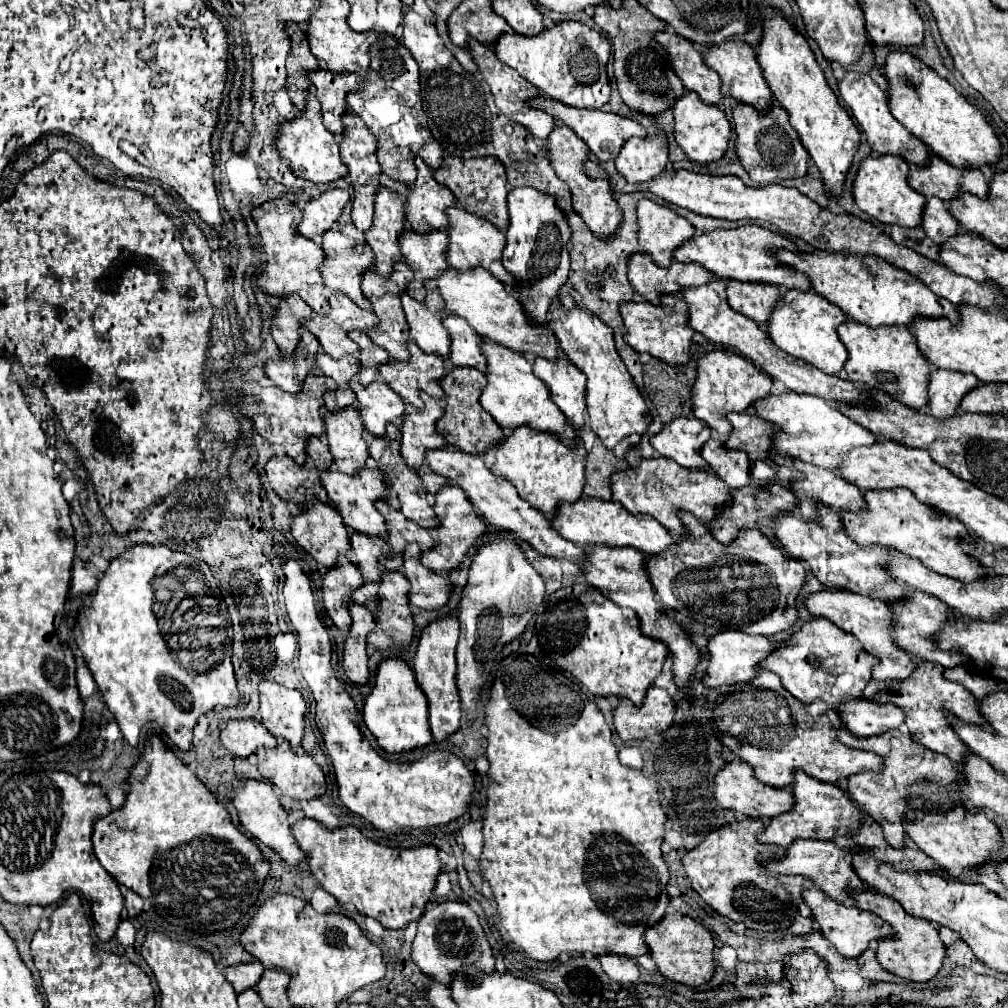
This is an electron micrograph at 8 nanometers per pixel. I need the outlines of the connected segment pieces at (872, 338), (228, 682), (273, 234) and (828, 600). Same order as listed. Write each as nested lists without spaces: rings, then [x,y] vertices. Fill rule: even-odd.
[[[848,320],[840,324],[836,332],[848,350],[848,360],[844,364],[844,370],[848,372],[852,382],[860,382],[866,384],[868,388],[882,390],[910,408],[924,408],[928,404],[926,390],[928,390],[930,368],[926,358],[920,354],[916,340],[912,338],[912,332],[906,326],[872,328]]]
[[[136,544],[136,546],[128,548],[128,550],[122,552],[118,558],[110,560],[110,564],[108,564],[106,572],[102,574],[102,578],[98,578],[98,584],[96,584],[96,590],[92,592],[92,596],[90,596],[90,602],[80,608],[78,620],[76,620],[76,624],[74,624],[74,638],[76,638],[78,648],[80,648],[82,654],[84,654],[86,666],[90,668],[90,672],[92,672],[96,684],[98,684],[98,690],[102,692],[108,710],[114,714],[114,718],[116,718],[116,722],[118,722],[118,726],[120,726],[126,742],[132,744],[132,746],[138,744],[138,732],[140,732],[142,724],[148,722],[148,720],[156,720],[156,722],[162,726],[162,730],[168,734],[168,738],[170,738],[180,750],[188,750],[190,744],[192,744],[192,728],[194,728],[194,724],[196,724],[196,720],[198,720],[200,714],[204,714],[206,710],[210,710],[210,708],[214,708],[214,706],[234,706],[234,704],[238,702],[238,690],[236,690],[234,670],[232,670],[232,662],[230,662],[230,658],[232,658],[232,648],[230,648],[230,644],[196,646],[196,648],[192,648],[190,644],[172,644],[172,632],[170,632],[170,634],[162,634],[162,628],[158,626],[158,618],[156,618],[156,612],[154,612],[156,596],[154,596],[152,580],[154,580],[156,576],[164,576],[166,572],[178,570],[178,568],[182,568],[182,566],[184,566],[184,568],[190,568],[190,578],[206,578],[206,576],[212,578],[212,576],[210,576],[212,572],[210,572],[204,564],[196,564],[196,560],[194,560],[190,554],[184,554],[184,552],[178,552],[178,550],[170,550],[170,548],[164,546],[164,544]],[[182,720],[188,722],[188,728],[182,728],[182,724],[180,724]]]
[[[286,198],[268,200],[268,202],[252,208],[252,220],[258,228],[262,250],[266,252],[266,266],[256,278],[258,288],[264,290],[266,294],[274,294],[274,296],[284,296],[284,294],[296,292],[314,312],[326,314],[328,300],[322,294],[324,284],[322,284],[322,278],[318,272],[318,268],[324,260],[324,252],[322,252],[320,244],[316,244],[314,240],[308,240],[308,238],[300,236],[300,232],[296,232],[296,226],[302,220],[302,212],[298,210],[298,206]]]
[[[820,590],[804,598],[804,606],[812,616],[822,616],[834,622],[838,628],[844,632],[856,636],[860,644],[864,646],[864,652],[872,652],[872,656],[878,658],[878,666],[872,668],[872,678],[874,680],[904,680],[908,678],[916,664],[910,660],[910,656],[892,640],[888,628],[892,624],[890,620],[890,608],[884,604],[884,600],[874,600],[868,596],[856,596],[854,592],[844,592],[844,590]]]

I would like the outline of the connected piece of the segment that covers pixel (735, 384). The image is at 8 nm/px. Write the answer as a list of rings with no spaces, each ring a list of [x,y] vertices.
[[[712,350],[700,356],[696,366],[696,380],[690,388],[692,412],[698,420],[708,424],[712,430],[718,432],[718,436],[724,438],[732,430],[730,422],[726,420],[726,414],[748,410],[754,400],[768,396],[770,388],[772,388],[772,378],[766,372],[758,370],[744,356],[728,350]]]

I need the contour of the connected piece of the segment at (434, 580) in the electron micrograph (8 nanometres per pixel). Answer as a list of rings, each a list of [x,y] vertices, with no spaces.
[[[408,544],[408,548],[404,550],[402,574],[408,578],[412,586],[408,592],[408,600],[416,608],[426,608],[426,610],[440,608],[448,600],[452,582],[432,572],[430,568],[424,568],[418,560],[418,554],[420,554],[418,544]]]

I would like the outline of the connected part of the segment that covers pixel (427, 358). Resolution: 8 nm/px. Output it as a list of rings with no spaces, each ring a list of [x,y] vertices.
[[[412,340],[406,342],[410,352],[410,360],[398,362],[390,360],[388,364],[380,364],[378,380],[384,380],[394,392],[398,392],[408,404],[416,408],[424,408],[418,392],[424,390],[432,398],[442,398],[444,392],[440,388],[440,378],[444,376],[444,358],[436,354],[422,352]]]

